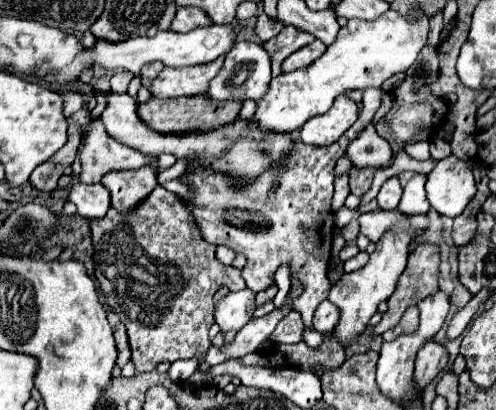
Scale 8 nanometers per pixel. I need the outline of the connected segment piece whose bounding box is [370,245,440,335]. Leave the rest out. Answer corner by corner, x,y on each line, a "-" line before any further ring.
418,245
416,251
410,253
396,291
388,297
388,309
382,315
382,321
370,331
372,335
382,335
386,329
392,329
408,305
416,305
438,289
438,265
440,255
436,245

